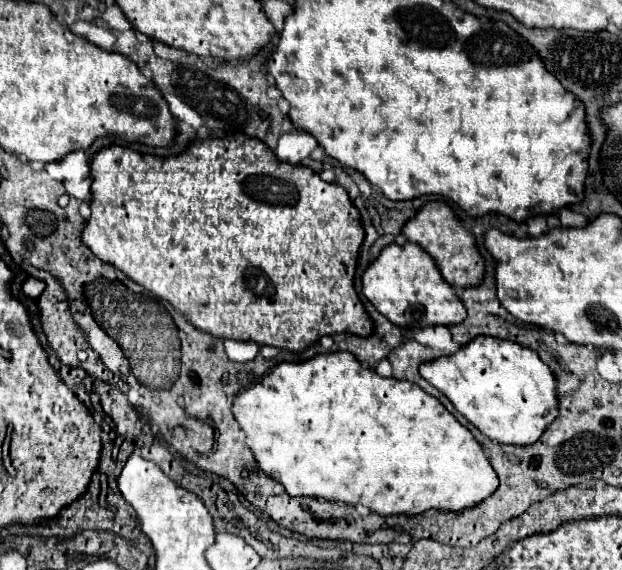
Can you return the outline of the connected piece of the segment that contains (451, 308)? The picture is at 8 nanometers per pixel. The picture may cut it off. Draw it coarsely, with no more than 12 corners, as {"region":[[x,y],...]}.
{"region":[[416,242],[386,246],[362,276],[392,324],[460,324],[466,308]]}

